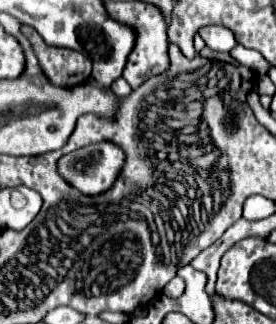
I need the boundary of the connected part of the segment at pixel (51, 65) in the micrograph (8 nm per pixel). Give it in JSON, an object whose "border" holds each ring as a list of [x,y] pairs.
{"border":[[[23,26],[23,34],[33,44],[41,68],[53,84],[73,87],[84,83],[91,76],[91,60],[87,60],[81,52],[59,46],[47,46],[45,40],[31,26]]]}

